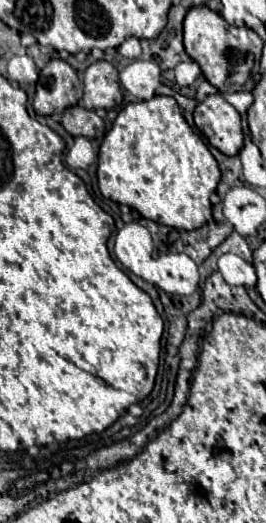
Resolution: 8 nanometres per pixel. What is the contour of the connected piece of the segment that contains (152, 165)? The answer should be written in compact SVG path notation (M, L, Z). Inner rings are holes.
M155 95L149 101L125 105L99 149L97 183L103 197L129 205L145 219L167 227L193 231L207 225L213 219L209 197L219 179L215 157L183 119L173 97Z

